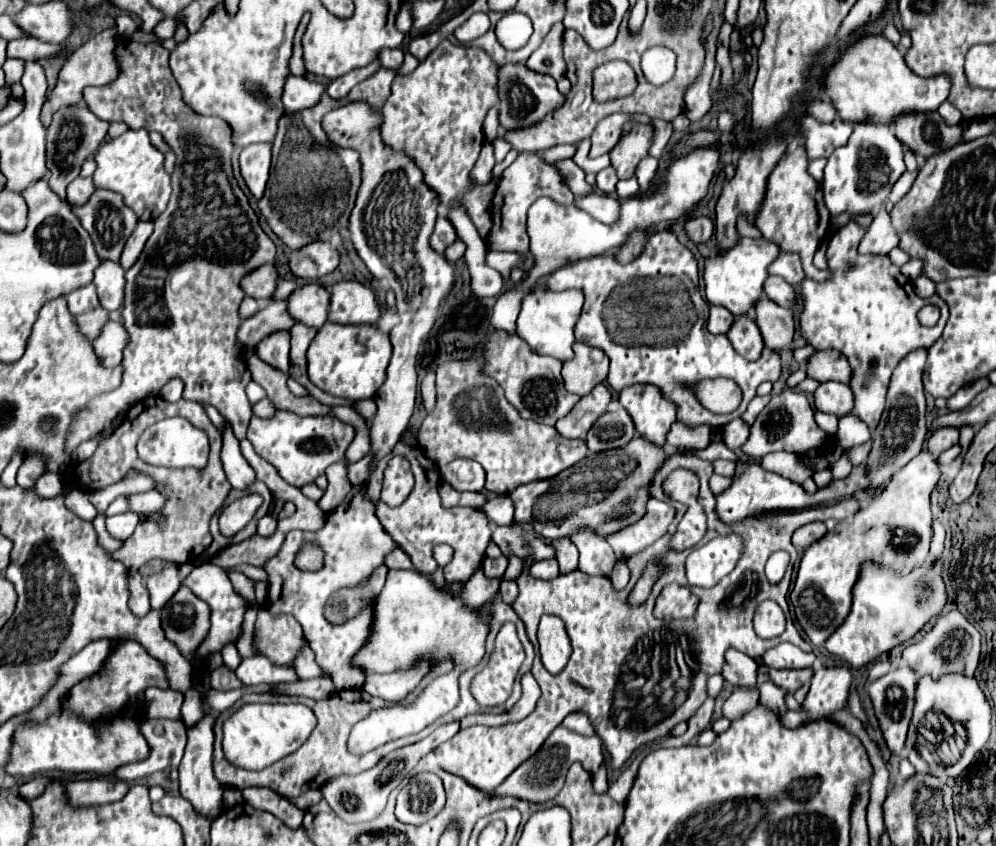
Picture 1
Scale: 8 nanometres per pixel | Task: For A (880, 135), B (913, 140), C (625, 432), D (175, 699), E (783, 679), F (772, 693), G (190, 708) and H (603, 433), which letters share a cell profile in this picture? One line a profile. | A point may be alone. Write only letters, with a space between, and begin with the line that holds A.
A
B
C H
D
E
F
G

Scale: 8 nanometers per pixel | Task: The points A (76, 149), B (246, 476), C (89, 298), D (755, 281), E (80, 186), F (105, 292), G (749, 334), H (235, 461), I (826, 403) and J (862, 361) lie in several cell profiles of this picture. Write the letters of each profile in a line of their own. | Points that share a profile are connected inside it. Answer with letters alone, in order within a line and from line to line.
A
B H
C
D
E
F
G
I
J

